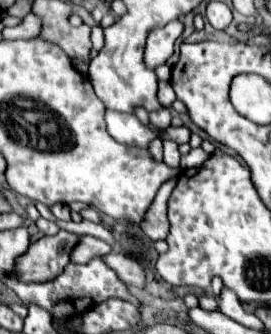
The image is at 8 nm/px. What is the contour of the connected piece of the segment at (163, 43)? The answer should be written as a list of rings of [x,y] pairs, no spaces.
[[[171,21],[161,29],[153,29],[149,33],[147,39],[147,47],[145,47],[145,65],[149,69],[155,69],[159,65],[165,65],[165,61],[173,55],[173,43],[175,39],[181,35],[183,31],[183,23],[179,21]]]

